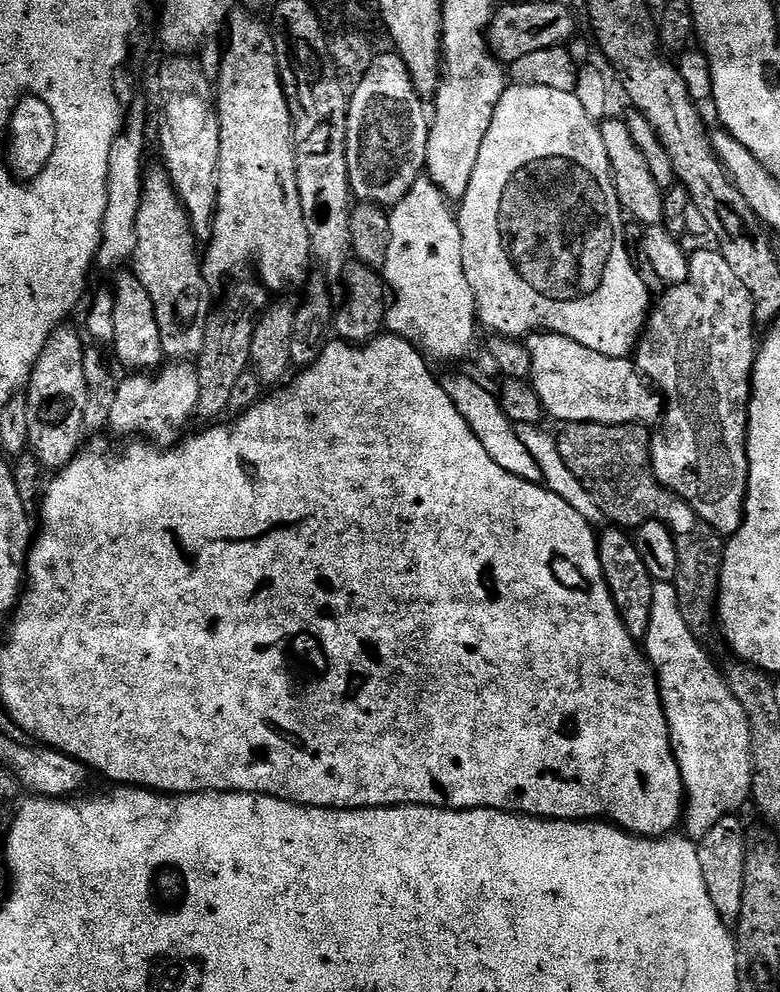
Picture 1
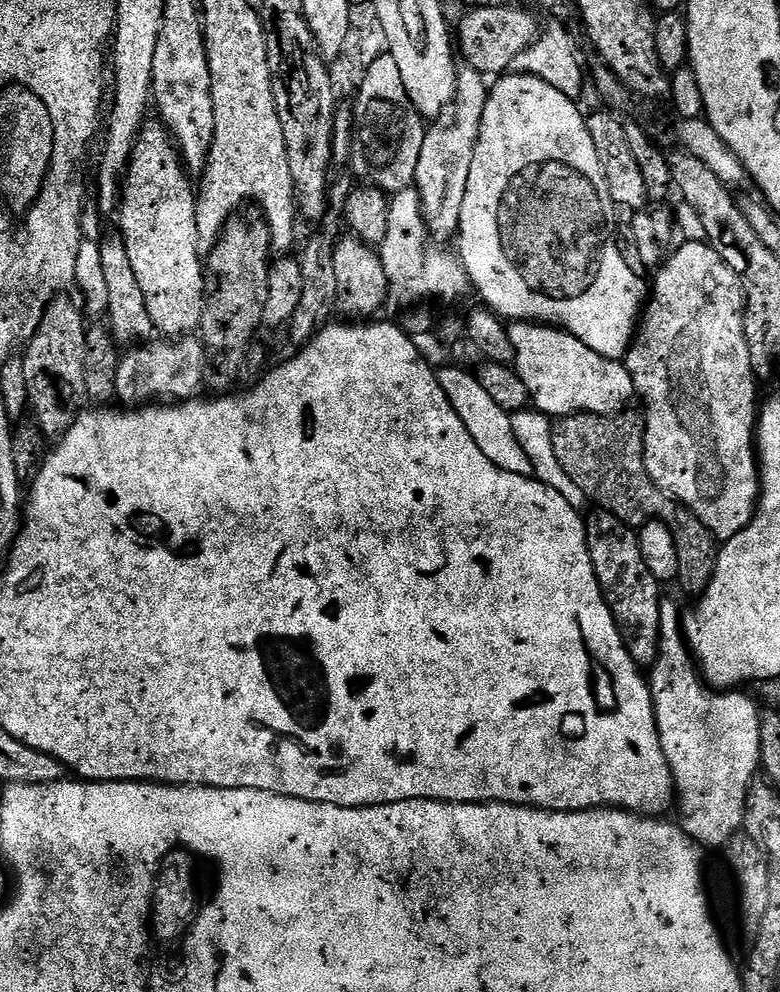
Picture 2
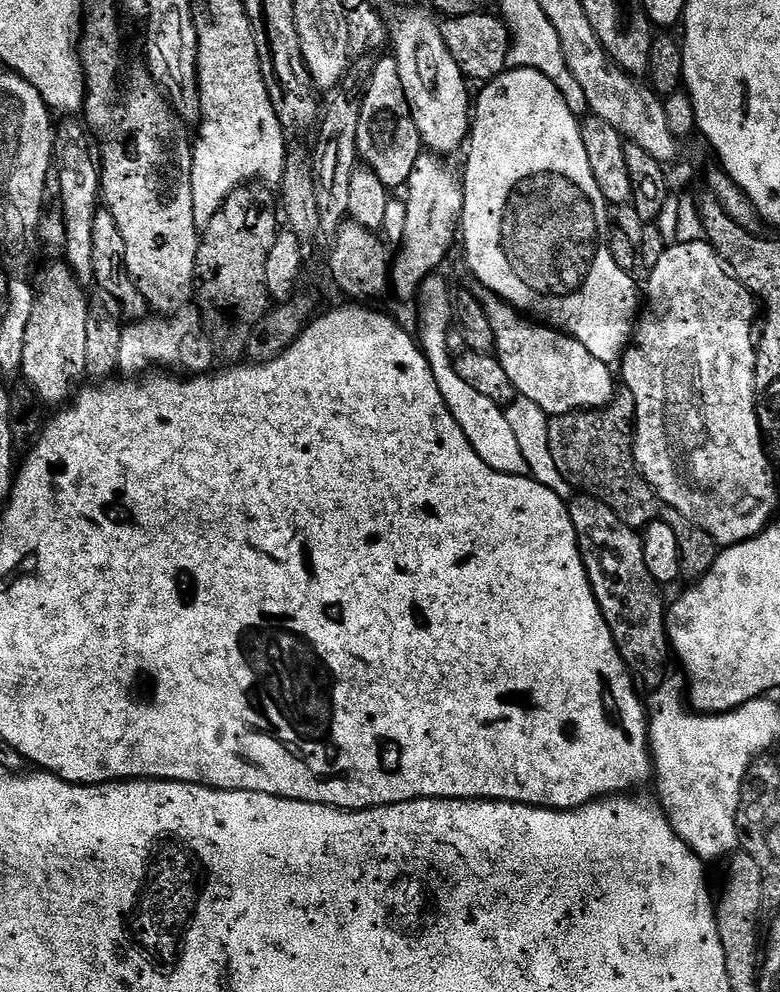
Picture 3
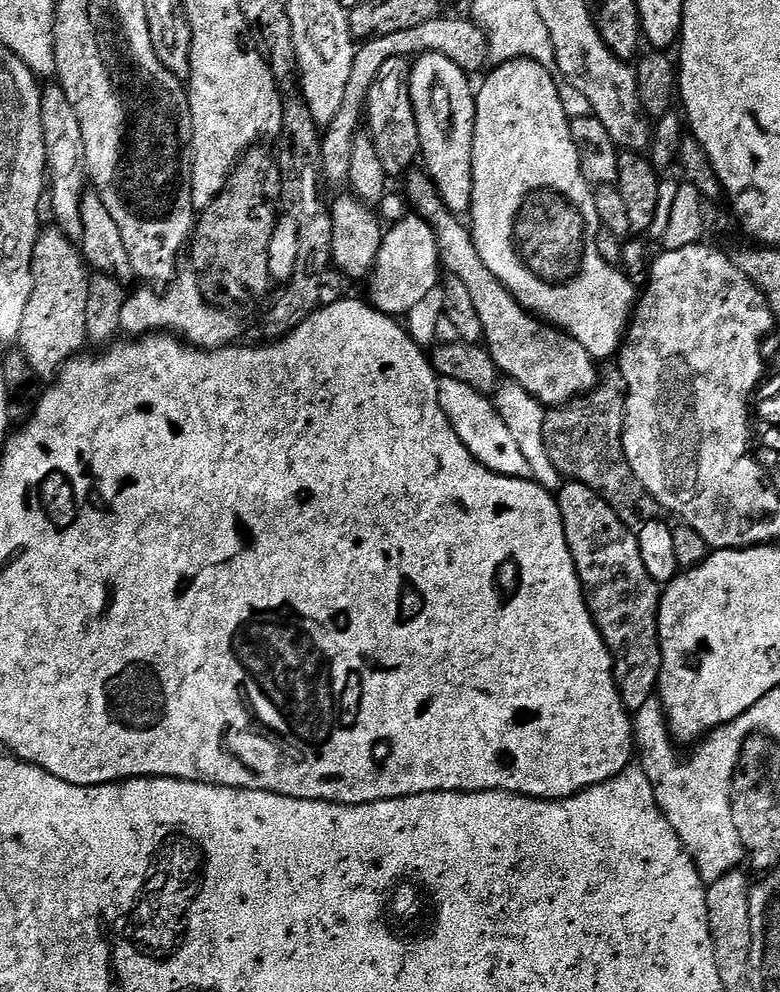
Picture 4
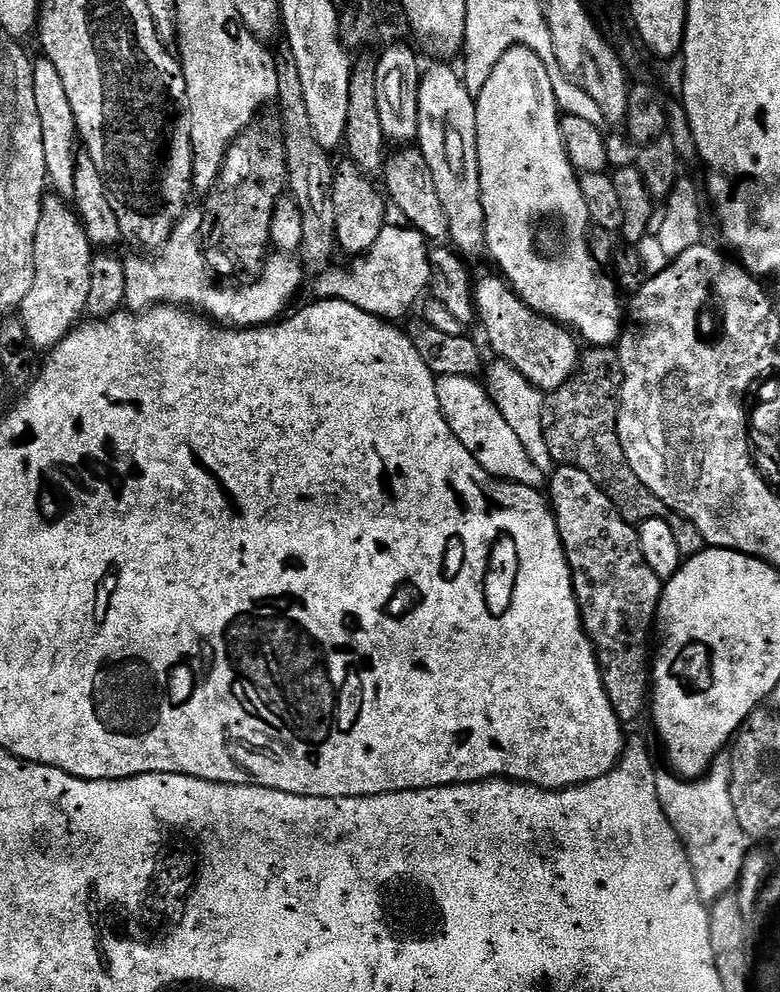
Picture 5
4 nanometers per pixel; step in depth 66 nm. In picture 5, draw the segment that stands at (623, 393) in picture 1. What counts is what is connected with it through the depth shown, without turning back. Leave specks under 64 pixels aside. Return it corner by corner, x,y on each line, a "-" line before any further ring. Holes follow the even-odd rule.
404,146
387,157
382,169
384,176
383,191
390,201
391,207
397,208
405,216
407,223
424,235
424,239
436,246
449,243
446,210
442,210
442,202
438,202
438,190
434,190
434,174
430,174
430,165
420,153
419,147
-
477,275
472,298
476,302
478,324
484,327
488,344
496,351
495,355
514,366
518,374
525,376
541,392
553,392
576,373
582,355
577,337
564,325
540,316
530,306
526,306
526,302
522,302
512,291
512,285
503,276

